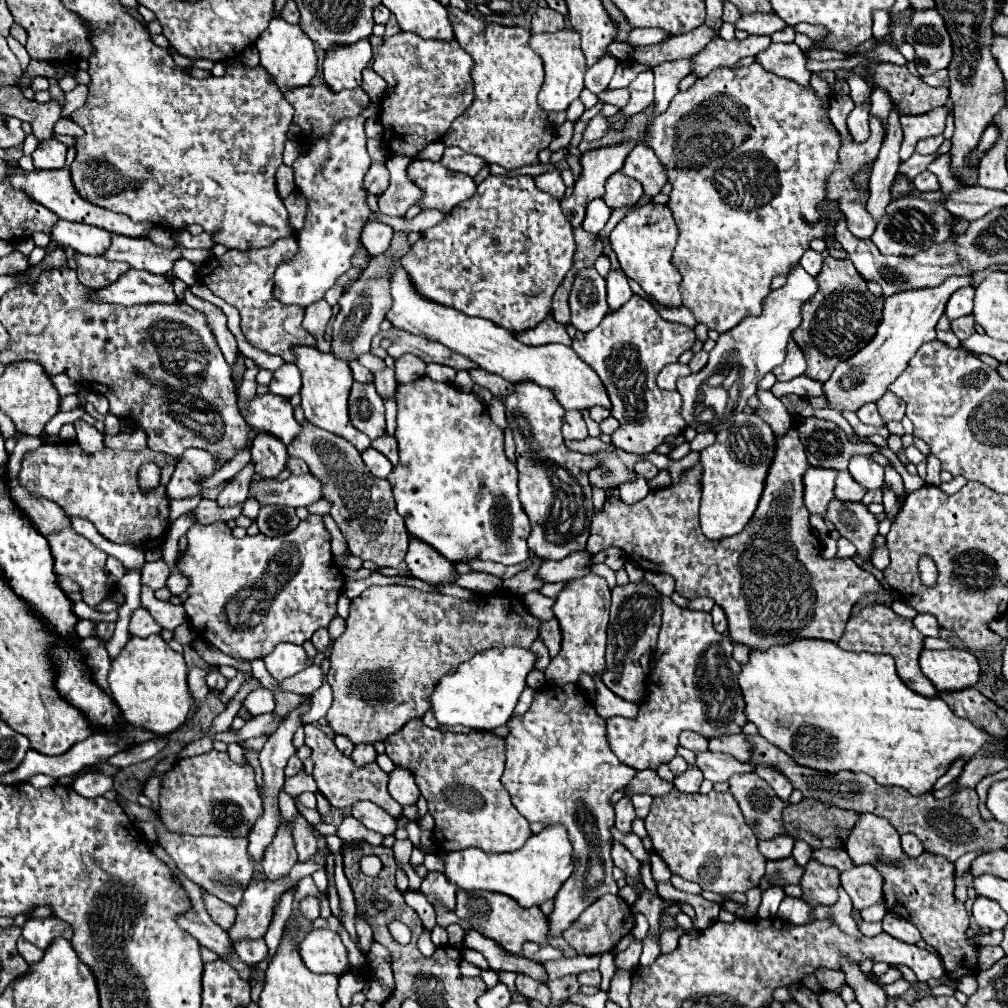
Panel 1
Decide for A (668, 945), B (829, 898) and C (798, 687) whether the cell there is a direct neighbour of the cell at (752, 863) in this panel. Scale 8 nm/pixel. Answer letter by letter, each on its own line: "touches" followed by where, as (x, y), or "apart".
A: apart
B: apart
C: apart

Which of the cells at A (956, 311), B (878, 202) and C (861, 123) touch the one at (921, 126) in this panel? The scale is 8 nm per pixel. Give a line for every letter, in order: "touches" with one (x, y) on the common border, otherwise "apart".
A: apart
B: touches (902, 139)
C: apart

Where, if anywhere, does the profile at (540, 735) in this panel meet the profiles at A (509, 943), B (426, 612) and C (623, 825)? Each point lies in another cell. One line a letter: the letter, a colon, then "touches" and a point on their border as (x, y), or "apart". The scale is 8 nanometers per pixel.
A: touches (548, 926)
B: apart
C: touches (614, 815)

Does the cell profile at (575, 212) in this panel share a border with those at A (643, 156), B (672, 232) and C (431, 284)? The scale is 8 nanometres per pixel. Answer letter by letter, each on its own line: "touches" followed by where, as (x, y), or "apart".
A: touches (627, 155)
B: apart
C: touches (565, 215)

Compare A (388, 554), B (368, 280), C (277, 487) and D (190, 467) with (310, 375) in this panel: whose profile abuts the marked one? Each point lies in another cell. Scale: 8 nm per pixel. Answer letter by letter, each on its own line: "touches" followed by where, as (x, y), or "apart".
A: touches (334, 434)
B: touches (339, 359)
C: apart
D: apart

